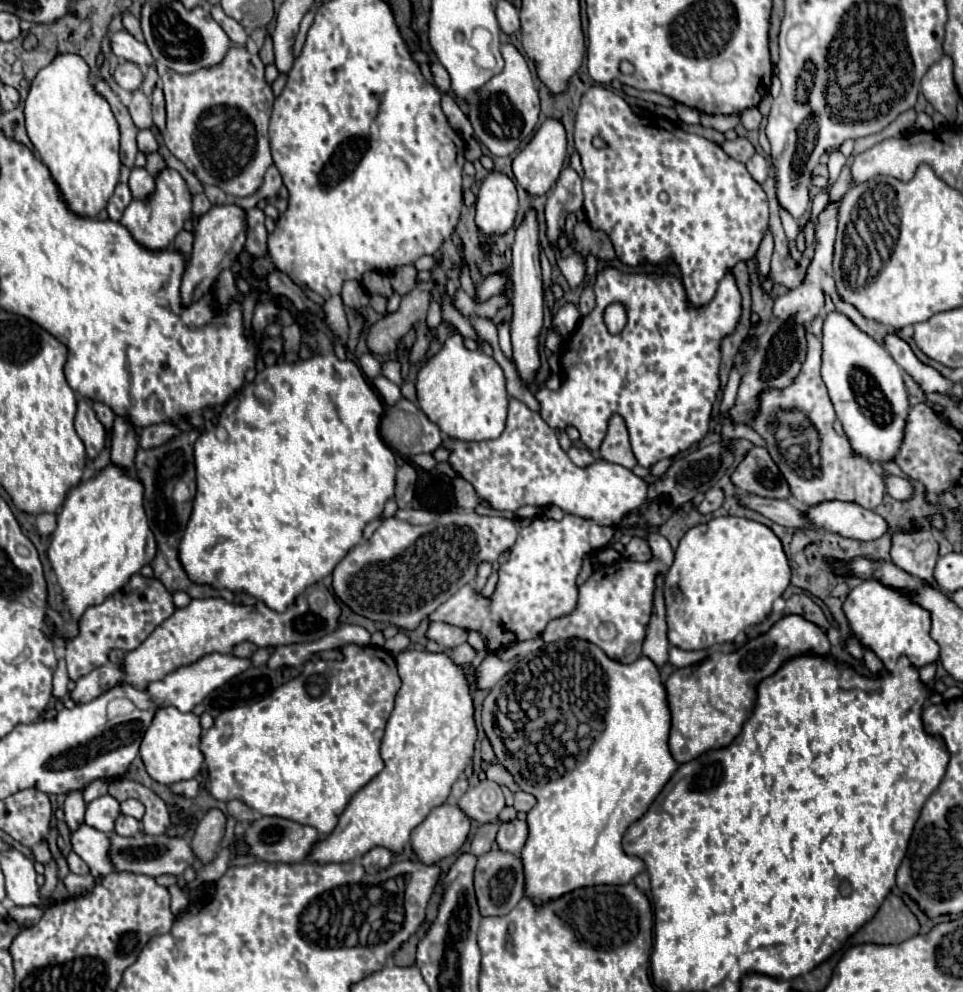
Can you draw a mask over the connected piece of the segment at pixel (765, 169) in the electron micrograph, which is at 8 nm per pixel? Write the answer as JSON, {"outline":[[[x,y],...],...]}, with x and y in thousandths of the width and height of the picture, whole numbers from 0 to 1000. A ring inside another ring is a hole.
{"outline":[[[782,155],[778,161],[776,161],[776,171],[778,175],[788,183],[792,185],[799,177],[799,163],[790,157],[790,155]]]}

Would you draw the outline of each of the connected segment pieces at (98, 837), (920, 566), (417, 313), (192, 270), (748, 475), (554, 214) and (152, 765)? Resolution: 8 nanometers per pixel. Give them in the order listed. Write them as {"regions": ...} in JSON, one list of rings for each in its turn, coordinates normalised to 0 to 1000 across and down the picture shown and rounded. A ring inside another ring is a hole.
{"regions":[[[[82,831],[80,837],[74,839],[76,859],[88,867],[88,871],[94,875],[94,881],[99,885],[115,879],[115,867],[111,865],[111,853],[113,853],[113,843],[90,831]]],[[[950,532],[950,534],[931,534],[927,538],[925,565],[946,581],[958,583],[969,589],[971,587],[969,573],[973,563],[975,548],[971,546],[965,534]]],[[[437,284],[425,296],[418,298],[416,308],[410,317],[402,317],[396,325],[387,327],[381,337],[381,349],[387,357],[408,357],[412,345],[421,339],[433,325],[439,325],[445,313],[448,290],[452,284]]],[[[232,206],[219,210],[213,218],[207,220],[202,232],[200,232],[200,252],[192,264],[192,274],[188,282],[188,304],[190,308],[196,308],[211,300],[221,282],[227,274],[240,270],[240,264],[248,258],[248,254],[254,250],[256,242],[256,228],[254,228],[254,214],[244,206]]],[[[782,452],[759,480],[761,488],[792,502],[819,502],[821,494],[794,452]]],[[[585,169],[576,190],[570,194],[566,204],[566,228],[568,242],[576,254],[580,254],[578,240],[587,226],[590,216],[597,215],[605,209],[604,179],[593,169]]],[[[180,712],[165,714],[146,748],[146,766],[155,782],[165,790],[182,790],[186,786],[202,784],[211,770],[207,744],[209,744],[207,722],[202,722],[200,718],[186,718]]]]}

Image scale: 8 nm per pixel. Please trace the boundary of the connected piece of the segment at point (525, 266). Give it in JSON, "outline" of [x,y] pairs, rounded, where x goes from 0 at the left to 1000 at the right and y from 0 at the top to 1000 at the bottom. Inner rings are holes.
{"outline":[[[551,212],[545,224],[537,230],[535,246],[533,246],[533,323],[531,323],[531,345],[533,345],[533,361],[537,375],[543,385],[549,385],[560,371],[560,337],[564,331],[564,294],[562,294],[562,268],[560,268],[560,240],[558,240],[558,222],[556,212]]]}

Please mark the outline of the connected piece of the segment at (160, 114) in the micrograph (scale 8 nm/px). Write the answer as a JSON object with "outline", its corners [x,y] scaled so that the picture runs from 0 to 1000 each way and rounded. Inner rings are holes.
{"outline":[[[165,87],[159,91],[159,125],[167,133],[171,131],[171,101],[169,101],[169,91]]]}

